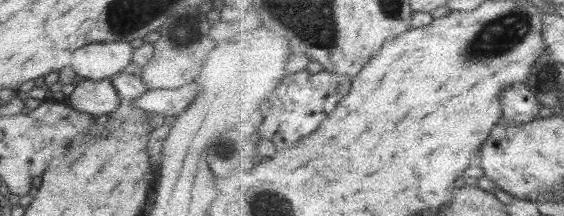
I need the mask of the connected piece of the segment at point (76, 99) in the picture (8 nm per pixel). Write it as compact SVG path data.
M87 78L79 81L74 88L66 90L69 107L100 119L109 114L120 103L109 78L93 82Z

